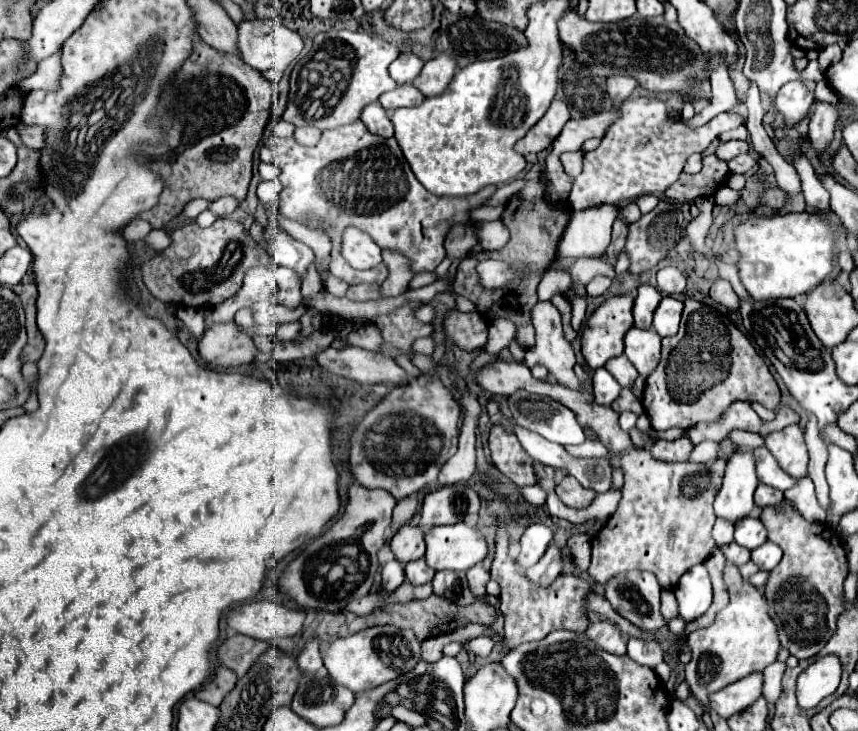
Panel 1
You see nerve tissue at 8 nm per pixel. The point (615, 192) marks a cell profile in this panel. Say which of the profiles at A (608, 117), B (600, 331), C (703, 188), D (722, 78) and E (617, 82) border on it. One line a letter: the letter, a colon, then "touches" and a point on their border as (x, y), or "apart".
A: touches (612, 122)
B: apart
C: touches (672, 184)
D: touches (706, 122)
E: touches (623, 101)

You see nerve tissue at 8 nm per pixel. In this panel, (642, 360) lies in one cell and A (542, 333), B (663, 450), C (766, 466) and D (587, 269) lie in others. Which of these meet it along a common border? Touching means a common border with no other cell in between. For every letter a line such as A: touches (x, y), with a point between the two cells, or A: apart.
A: apart
B: apart
C: apart
D: apart

